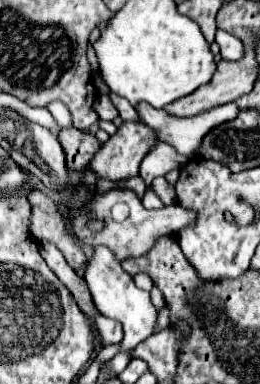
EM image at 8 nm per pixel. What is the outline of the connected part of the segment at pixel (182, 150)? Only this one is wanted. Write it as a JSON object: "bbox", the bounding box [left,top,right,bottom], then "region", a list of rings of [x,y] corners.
{"bbox":[137,102,239,156],"region":[[[143,102],[139,104],[137,112],[139,112],[139,118],[157,132],[159,140],[175,146],[179,154],[191,156],[199,148],[199,142],[203,140],[203,136],[217,124],[235,120],[239,114],[239,108],[237,104],[227,104],[227,106],[219,106],[215,110],[191,116],[191,118],[179,118],[165,110],[147,106]]]}

